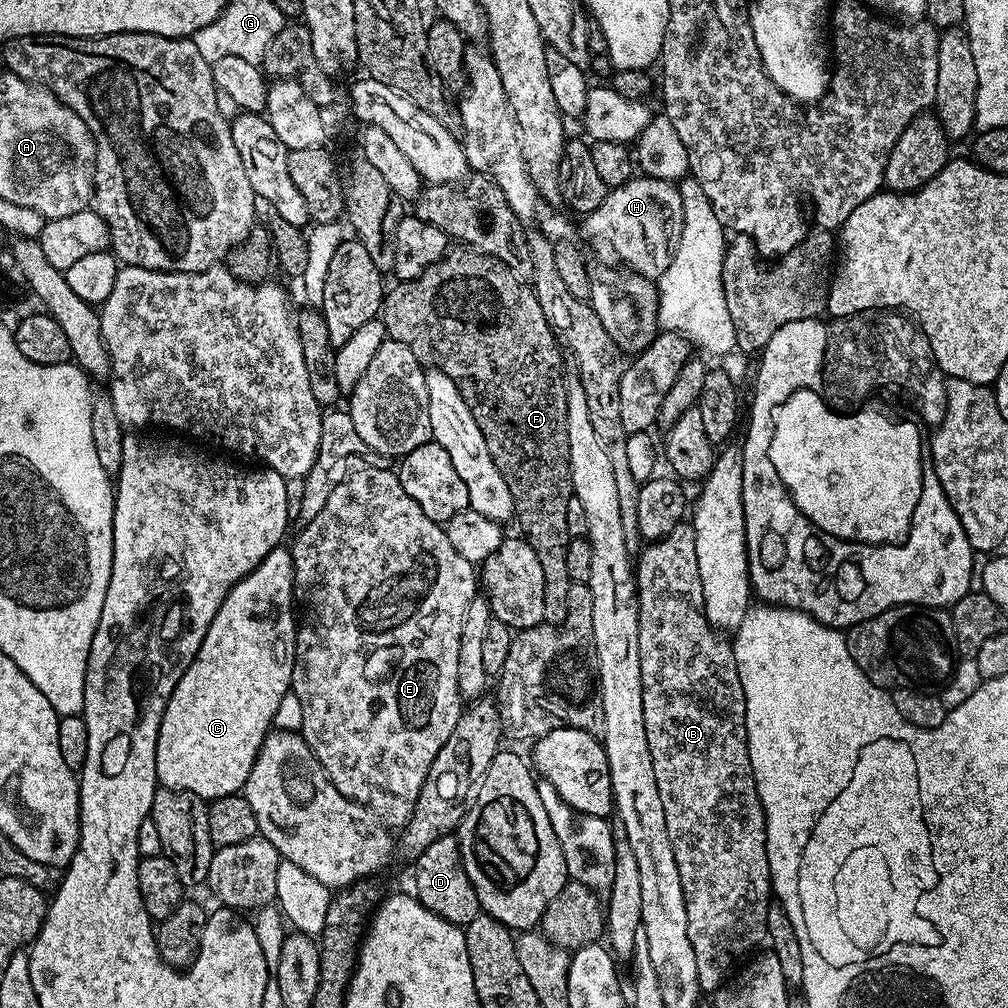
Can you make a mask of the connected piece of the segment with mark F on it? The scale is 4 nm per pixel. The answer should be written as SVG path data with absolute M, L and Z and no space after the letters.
M456 246L443 260L434 262L417 280L401 280L387 289L382 319L387 339L402 342L422 366L432 363L458 386L462 398L486 438L486 446L506 482L516 507L514 516L524 527L523 539L538 554L546 578L544 623L561 624L570 614L568 595L573 581L566 574L566 546L570 539L566 510L572 495L570 438L566 434L566 375L560 369L561 345L546 322L535 291L493 258L472 246Z

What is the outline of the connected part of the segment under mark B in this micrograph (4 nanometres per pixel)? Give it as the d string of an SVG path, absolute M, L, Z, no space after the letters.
M682 522L678 526L674 526L674 530L670 530L670 534L666 534L666 538L651 541L651 543L639 553L638 559L634 564L634 571L636 573L636 590L640 606L638 658L640 659L640 673L642 674L642 686L644 687L642 690L642 710L644 711L644 725L646 726L646 742L650 746L652 769L654 770L654 778L658 782L658 794L662 798L662 810L666 810L666 830L670 834L670 846L674 846L674 862L678 862L678 878L682 878L682 894L686 898L686 922L688 923L688 929L690 930L690 946L694 946L694 962L698 962L698 982L700 983L700 991L704 994L714 994L719 988L723 988L726 981L729 979L730 973L733 971L732 963L734 963L739 956L745 955L744 957L747 957L753 950L761 947L761 945L759 946L760 943L765 943L767 937L767 912L770 901L774 896L772 890L772 875L770 874L768 855L766 854L766 818L764 817L764 811L762 810L762 802L758 798L756 779L752 773L750 754L748 753L748 735L746 734L746 698L744 697L744 691L742 690L742 678L738 674L736 656L732 653L732 640L729 639L729 637L724 637L727 635L725 635L723 631L712 627L712 623L708 621L708 615L704 609L704 599L702 598L702 574L698 574L698 542L696 541L696 535L694 534L691 523Z

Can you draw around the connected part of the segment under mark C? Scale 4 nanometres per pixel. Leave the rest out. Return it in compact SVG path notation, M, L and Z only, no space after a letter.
M287 547L276 548L254 569L246 574L226 594L214 622L210 622L210 630L206 630L206 638L198 650L196 660L190 662L186 674L174 686L174 694L170 694L170 702L162 714L162 722L158 730L158 742L156 743L156 778L159 787L182 790L190 794L198 794L206 802L211 802L223 796L235 796L241 791L250 778L250 770L256 761L258 750L262 742L267 738L270 729L273 727L273 720L278 711L278 704L282 701L292 686L292 671L294 670L294 658L296 657L296 629L298 627L298 616L294 611L294 581L296 579L296 568L292 565L292 553Z

